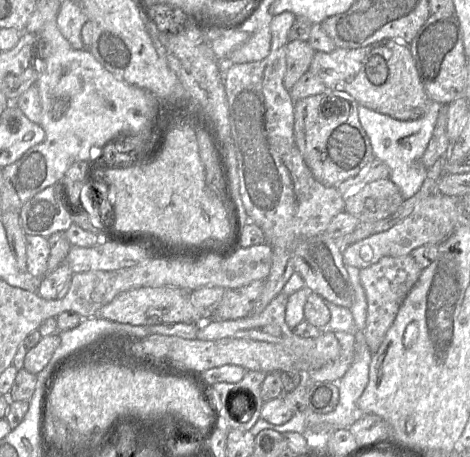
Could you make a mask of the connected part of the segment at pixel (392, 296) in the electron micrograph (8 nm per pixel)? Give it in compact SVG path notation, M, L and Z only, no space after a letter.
M411 254L402 257L383 257L377 263L360 269L360 281L367 298L367 319L364 334L372 354L378 351L403 301L418 281L422 270Z

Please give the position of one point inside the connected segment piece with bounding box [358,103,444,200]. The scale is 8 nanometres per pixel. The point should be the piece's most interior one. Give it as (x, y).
(400, 144)

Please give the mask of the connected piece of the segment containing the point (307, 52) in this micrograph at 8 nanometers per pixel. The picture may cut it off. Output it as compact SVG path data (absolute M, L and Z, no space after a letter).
M289 41L287 44L287 68L284 86L290 91L296 82L309 70L315 50L308 41Z

